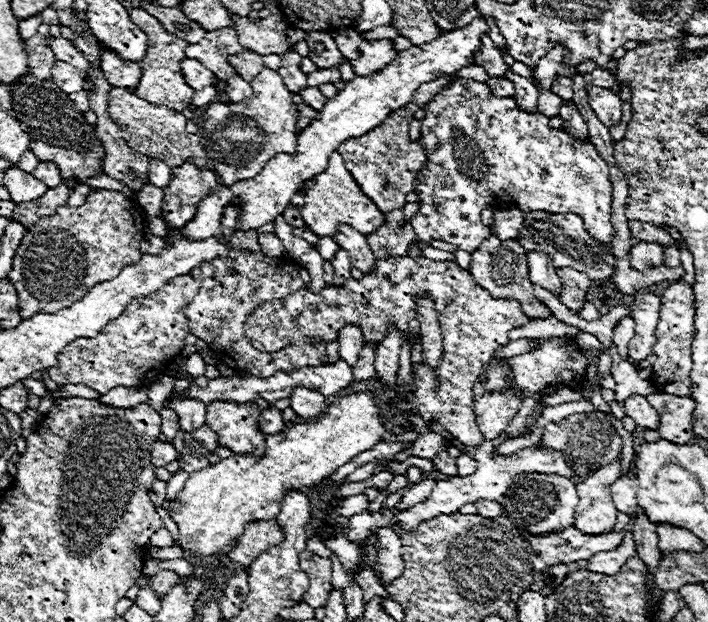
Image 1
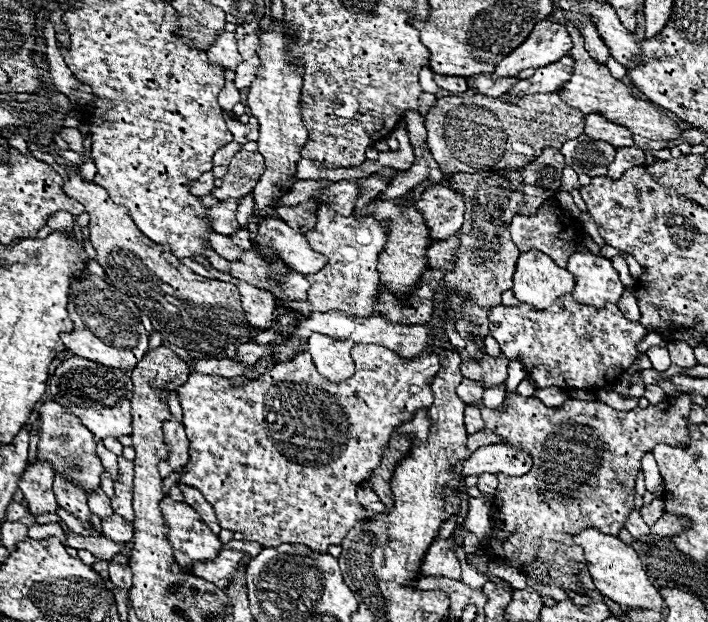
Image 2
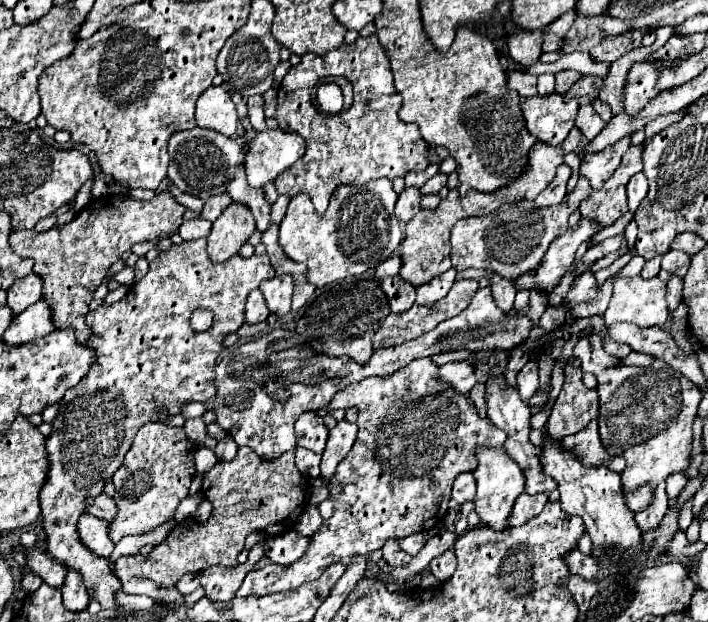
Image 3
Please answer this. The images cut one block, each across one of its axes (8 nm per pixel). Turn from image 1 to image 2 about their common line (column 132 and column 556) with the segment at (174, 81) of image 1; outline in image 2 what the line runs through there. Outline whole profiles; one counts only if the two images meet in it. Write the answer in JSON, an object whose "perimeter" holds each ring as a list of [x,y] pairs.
{"perimeter":[[[554,8],[552,12],[552,20],[558,24],[564,24],[568,28],[568,34],[572,38],[572,50],[568,52],[574,58],[574,74],[572,78],[558,90],[558,94],[562,96],[562,100],[574,108],[578,108],[584,114],[602,114],[606,120],[628,128],[632,134],[640,134],[644,138],[652,138],[652,140],[676,140],[680,136],[680,128],[676,126],[676,122],[668,116],[664,116],[660,110],[656,110],[654,106],[650,106],[646,100],[634,98],[634,90],[620,82],[614,80],[610,76],[610,70],[602,64],[598,64],[596,60],[590,58],[590,54],[584,50],[584,40],[580,30],[564,16],[564,12],[560,8]]]}

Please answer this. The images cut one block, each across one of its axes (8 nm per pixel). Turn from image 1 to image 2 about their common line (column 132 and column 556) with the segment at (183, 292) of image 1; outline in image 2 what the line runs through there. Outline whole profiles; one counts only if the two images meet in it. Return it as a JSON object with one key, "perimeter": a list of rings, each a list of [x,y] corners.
{"perimeter":[[[572,294],[562,296],[544,310],[518,304],[514,308],[490,308],[489,335],[498,340],[502,352],[510,360],[522,360],[528,378],[538,388],[606,388],[624,374],[636,360],[636,344],[646,336],[646,330],[628,320],[616,304],[594,308],[578,304]]]}

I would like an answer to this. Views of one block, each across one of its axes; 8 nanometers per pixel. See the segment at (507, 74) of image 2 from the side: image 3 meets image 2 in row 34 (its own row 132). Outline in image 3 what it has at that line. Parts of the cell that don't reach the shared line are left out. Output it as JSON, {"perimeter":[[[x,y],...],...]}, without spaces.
{"perimeter":[[[550,94],[546,98],[522,98],[520,108],[530,134],[540,142],[558,146],[574,128],[578,100],[566,102],[564,96]]]}

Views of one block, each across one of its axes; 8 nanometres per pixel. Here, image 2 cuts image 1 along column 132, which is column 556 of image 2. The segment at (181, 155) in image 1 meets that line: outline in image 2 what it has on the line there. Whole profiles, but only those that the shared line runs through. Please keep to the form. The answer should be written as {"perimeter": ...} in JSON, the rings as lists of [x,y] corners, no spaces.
{"perimeter":[[[556,92],[548,94],[530,94],[518,100],[518,104],[508,104],[502,98],[488,98],[482,94],[458,98],[458,96],[444,96],[436,100],[436,106],[426,114],[424,118],[426,130],[428,130],[428,146],[432,150],[434,160],[438,162],[440,170],[450,176],[450,174],[480,174],[480,172],[490,172],[490,170],[508,170],[508,168],[518,168],[522,170],[530,160],[536,160],[536,156],[542,154],[544,148],[556,148],[566,140],[572,140],[574,136],[580,136],[584,130],[584,114],[578,112],[576,108],[570,108],[566,102],[560,100]]]}

